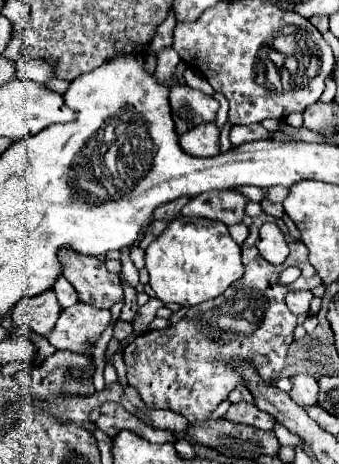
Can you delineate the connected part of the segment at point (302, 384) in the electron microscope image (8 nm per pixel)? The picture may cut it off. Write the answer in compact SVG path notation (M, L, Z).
M295 375L293 379L293 389L291 389L291 399L299 405L317 405L319 399L319 383L315 377L309 375Z

